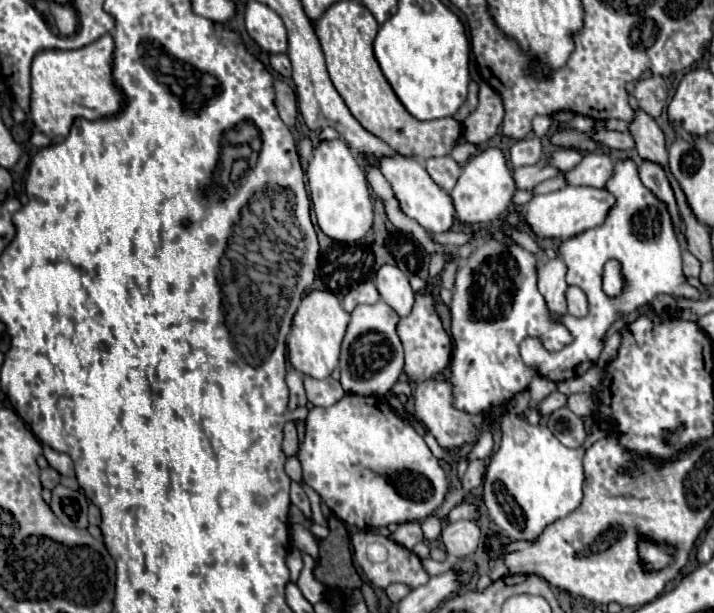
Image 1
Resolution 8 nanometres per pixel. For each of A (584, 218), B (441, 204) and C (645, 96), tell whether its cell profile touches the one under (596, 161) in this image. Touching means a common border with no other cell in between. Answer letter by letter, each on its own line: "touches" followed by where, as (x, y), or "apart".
A: touches (586, 185)
B: apart
C: apart

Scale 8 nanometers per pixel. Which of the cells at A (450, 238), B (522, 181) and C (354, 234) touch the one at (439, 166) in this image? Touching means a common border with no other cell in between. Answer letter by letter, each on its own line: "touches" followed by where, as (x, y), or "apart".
A: apart
B: apart
C: apart

